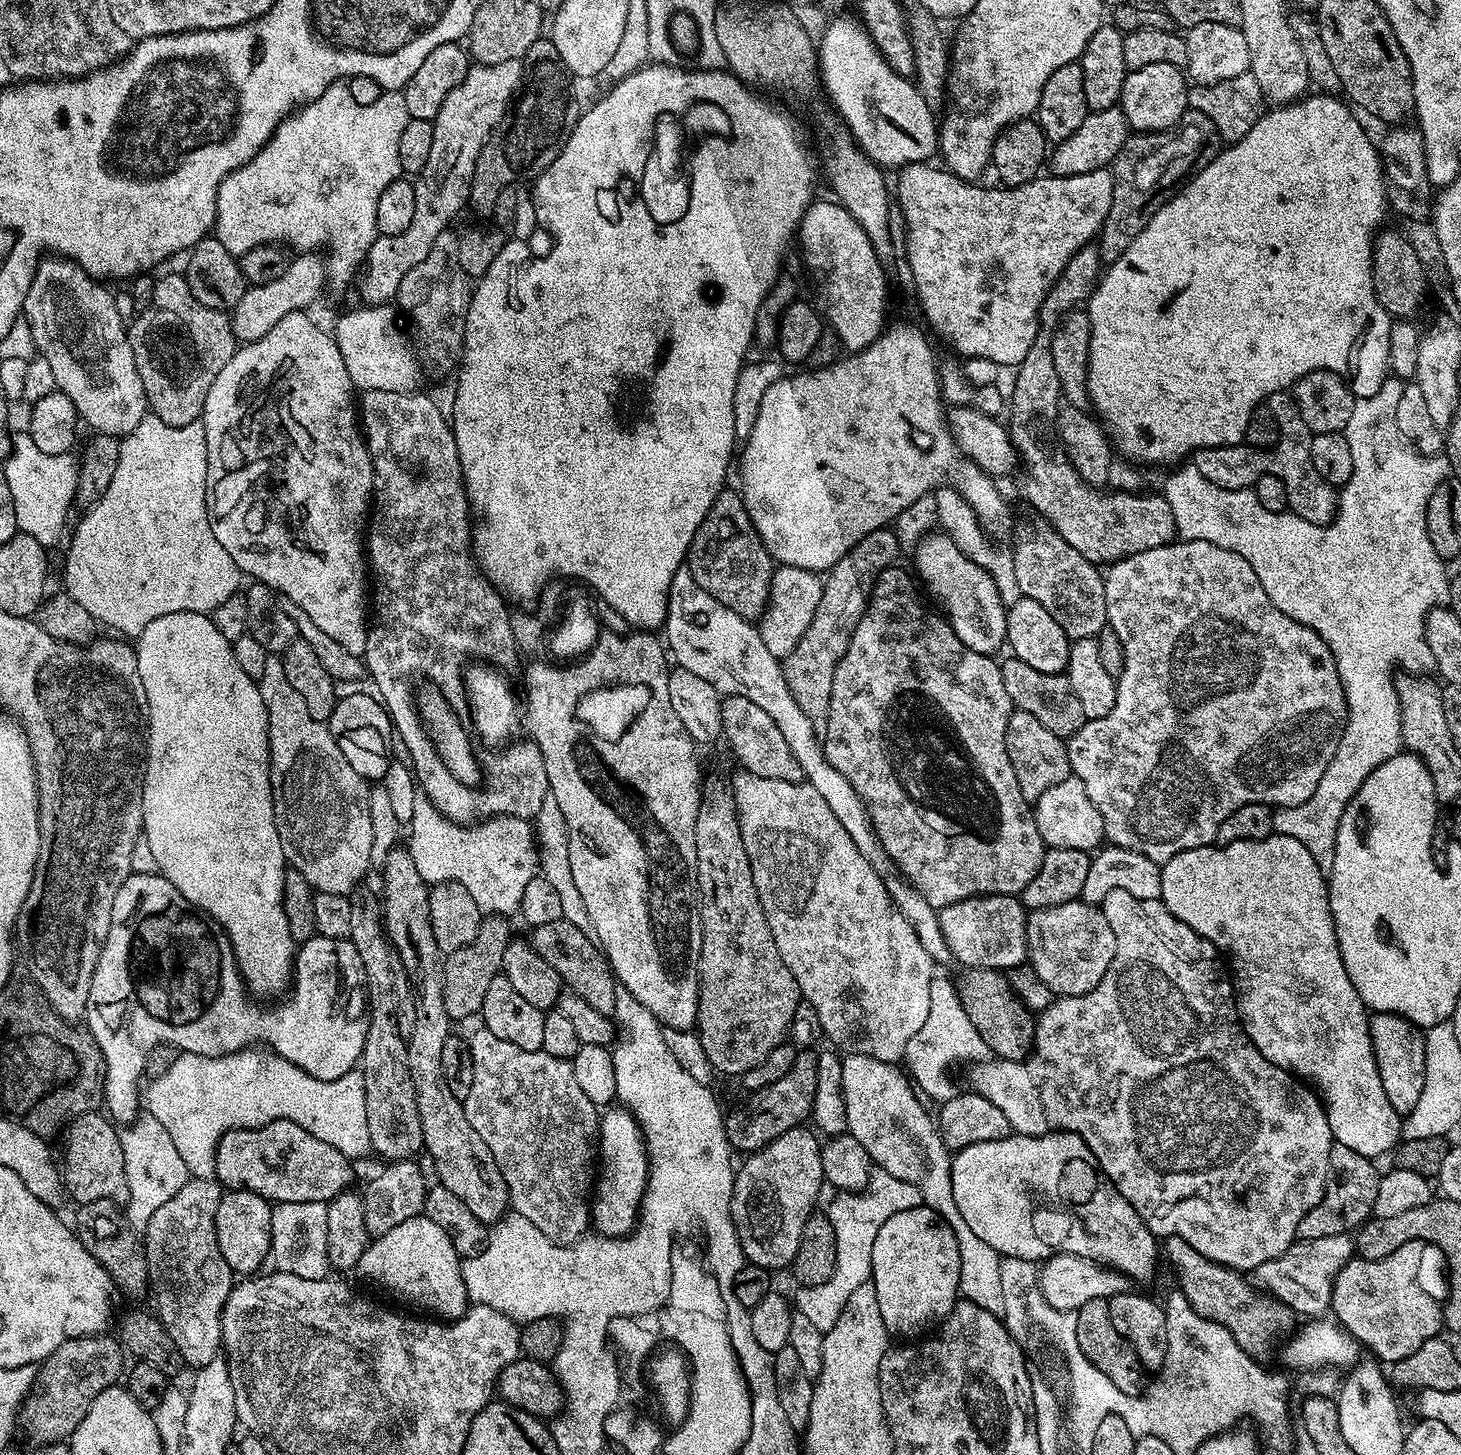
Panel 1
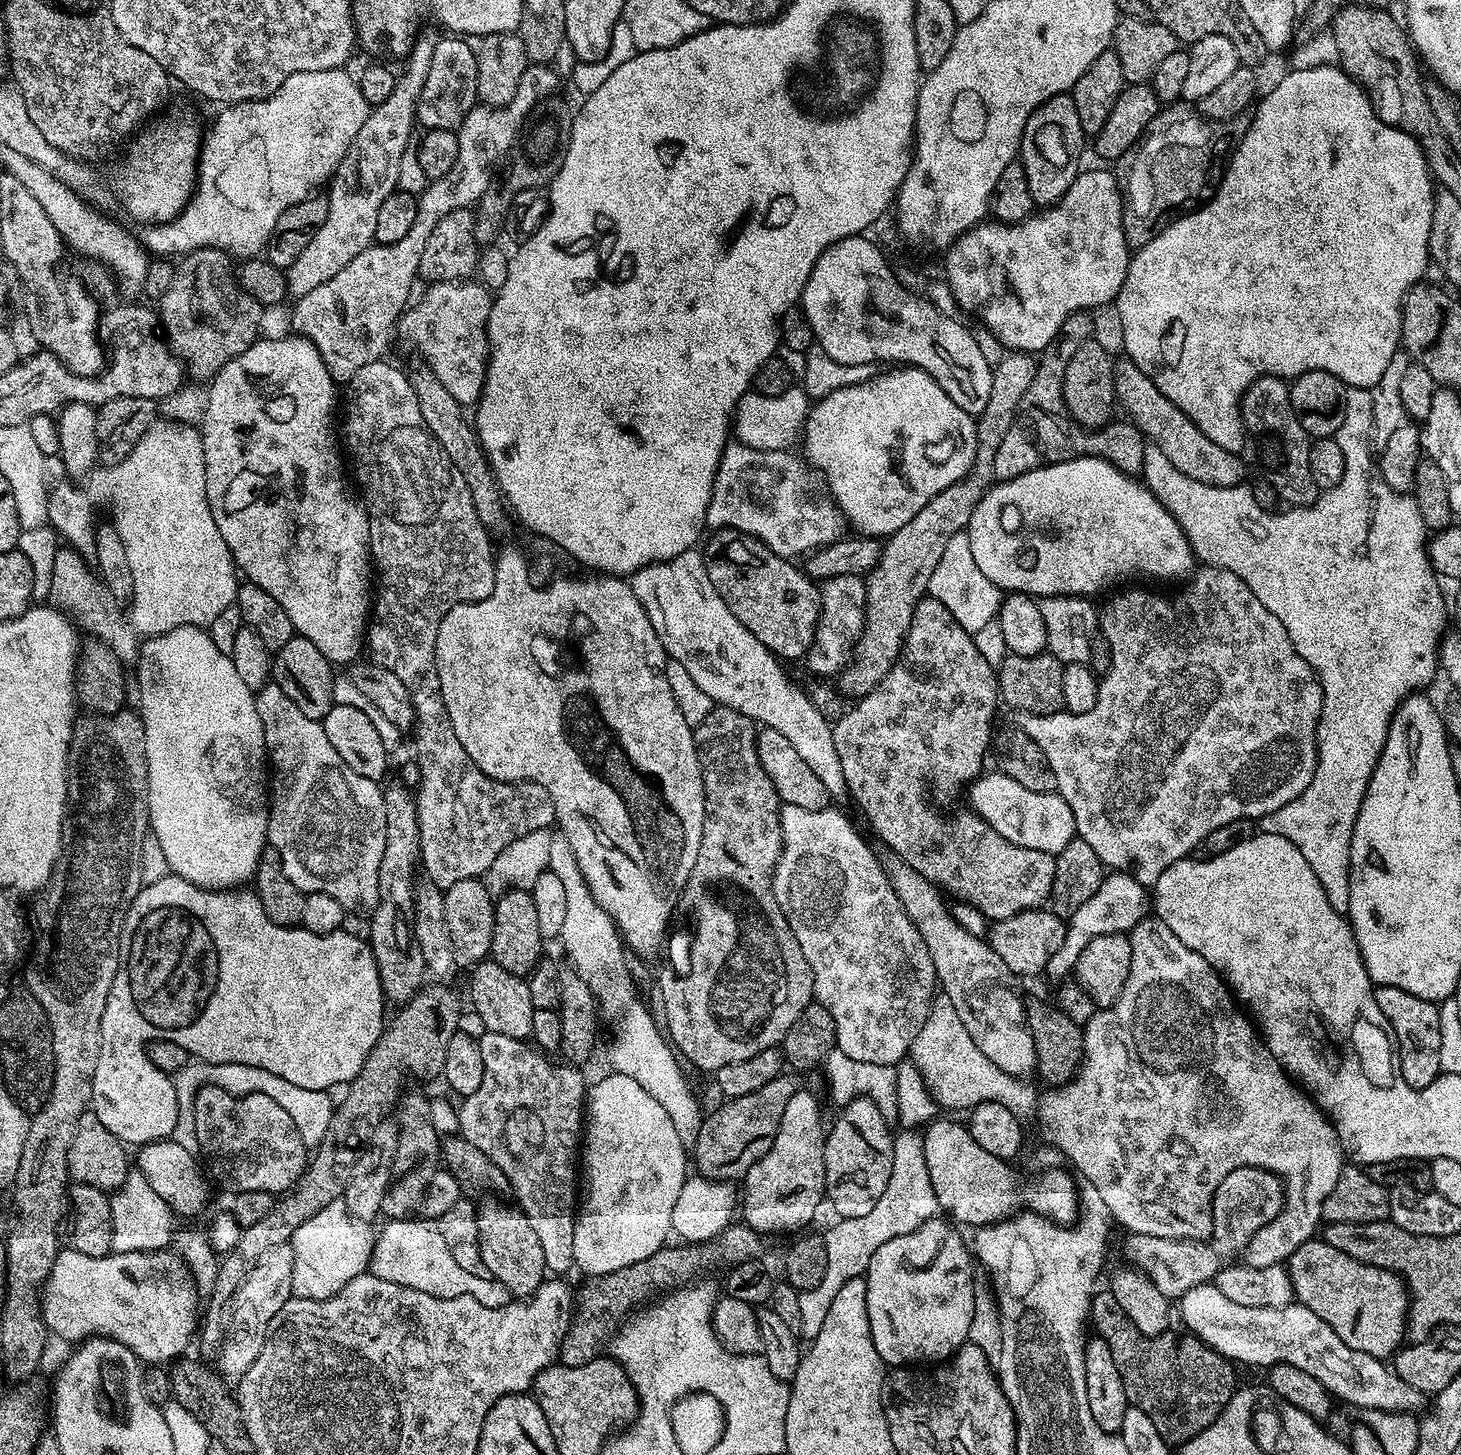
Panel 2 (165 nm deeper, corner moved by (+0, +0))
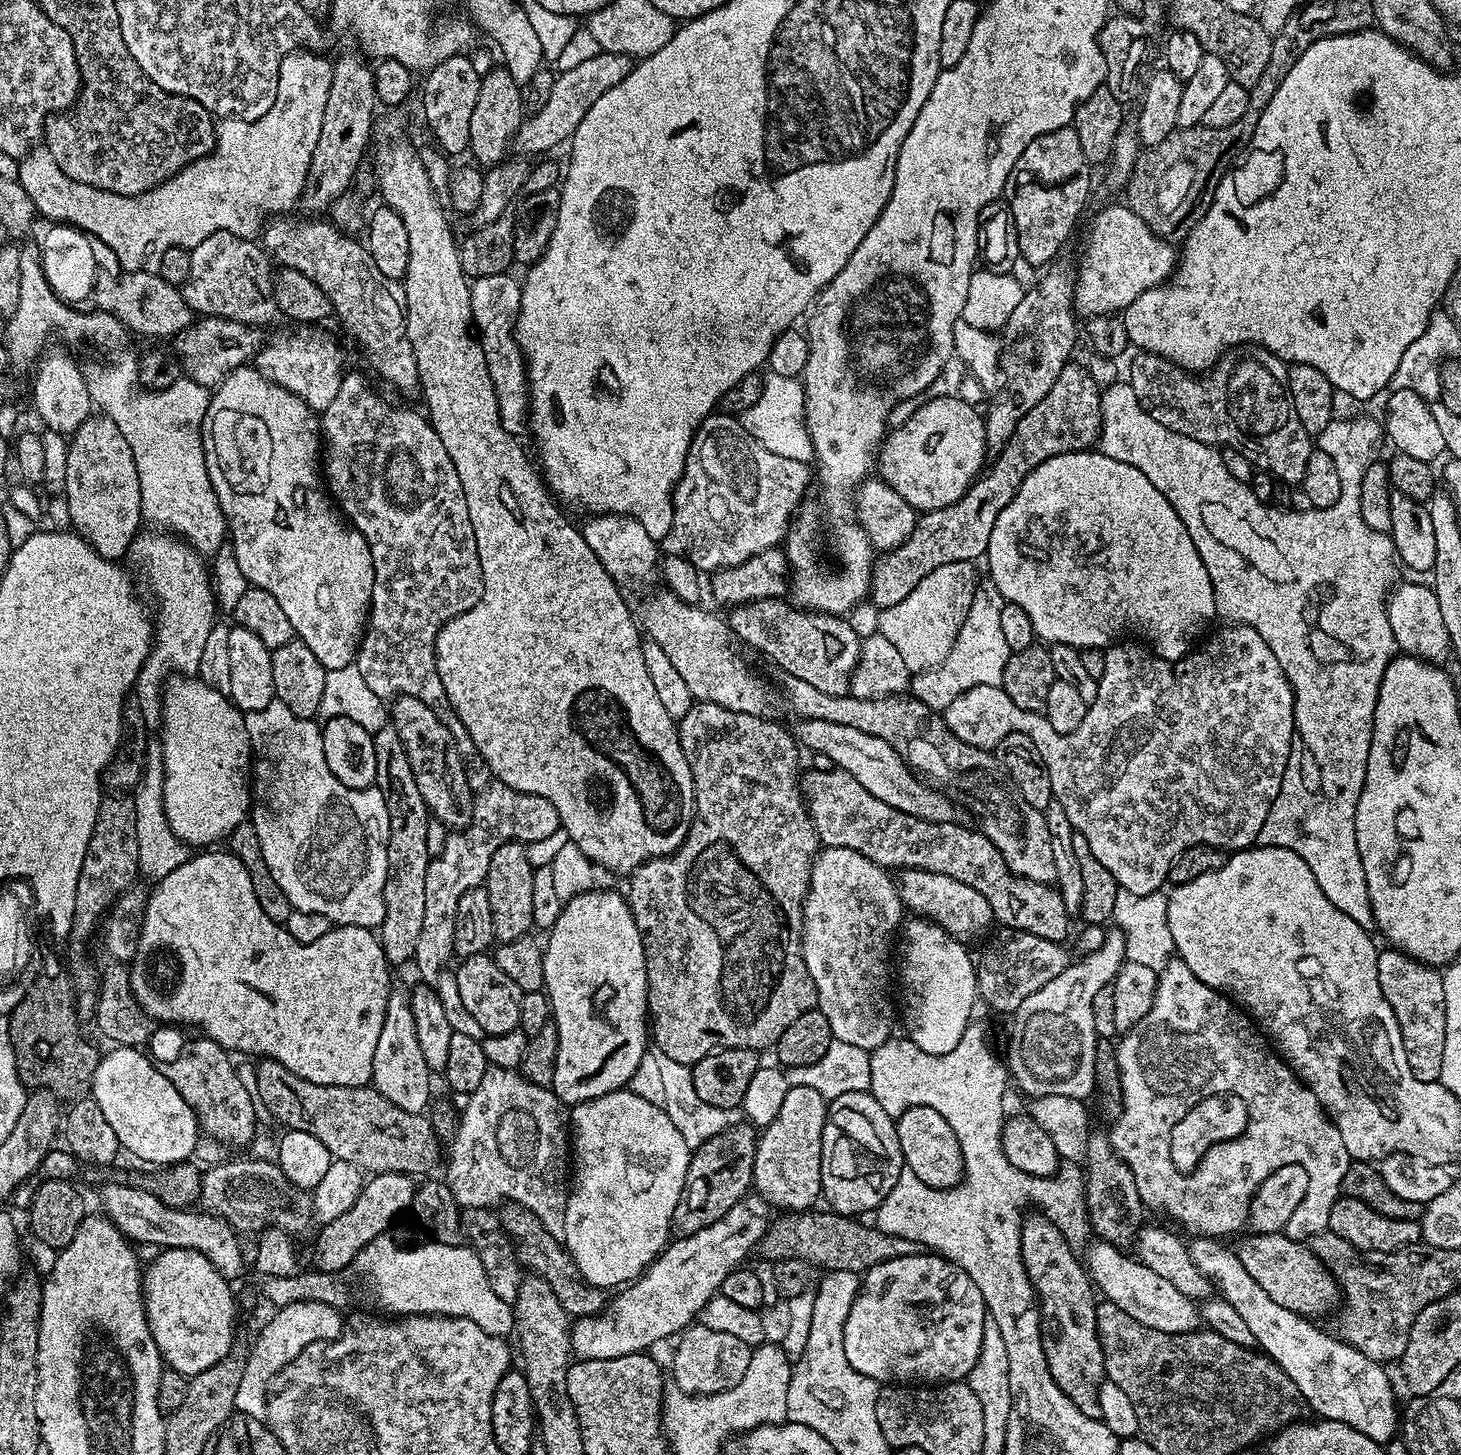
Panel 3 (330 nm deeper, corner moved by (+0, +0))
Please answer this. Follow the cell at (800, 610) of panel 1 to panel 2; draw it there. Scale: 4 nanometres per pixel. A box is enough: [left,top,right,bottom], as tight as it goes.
[806,576,868,678]

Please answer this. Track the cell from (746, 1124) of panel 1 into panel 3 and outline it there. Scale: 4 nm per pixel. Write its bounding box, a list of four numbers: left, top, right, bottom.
[672,1122,758,1236]

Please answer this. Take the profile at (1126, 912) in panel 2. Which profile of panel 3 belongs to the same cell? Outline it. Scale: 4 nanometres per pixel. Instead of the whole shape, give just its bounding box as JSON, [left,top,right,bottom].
[1006,930,1125,1100]

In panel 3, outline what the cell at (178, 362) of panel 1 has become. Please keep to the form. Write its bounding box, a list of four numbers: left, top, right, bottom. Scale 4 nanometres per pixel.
[182,232,277,326]

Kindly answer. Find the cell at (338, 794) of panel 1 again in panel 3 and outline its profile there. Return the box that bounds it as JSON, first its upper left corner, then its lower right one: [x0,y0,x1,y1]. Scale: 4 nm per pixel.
[244,700,390,929]

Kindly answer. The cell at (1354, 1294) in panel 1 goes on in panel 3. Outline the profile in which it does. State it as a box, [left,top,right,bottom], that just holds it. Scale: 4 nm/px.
[1238,1231,1342,1318]

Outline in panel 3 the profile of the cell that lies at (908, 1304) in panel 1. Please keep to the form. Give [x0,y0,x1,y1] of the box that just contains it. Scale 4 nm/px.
[844,1250,986,1386]

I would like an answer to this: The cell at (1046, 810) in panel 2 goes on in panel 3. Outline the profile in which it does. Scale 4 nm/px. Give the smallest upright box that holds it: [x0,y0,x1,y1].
[794,720,953,824]

